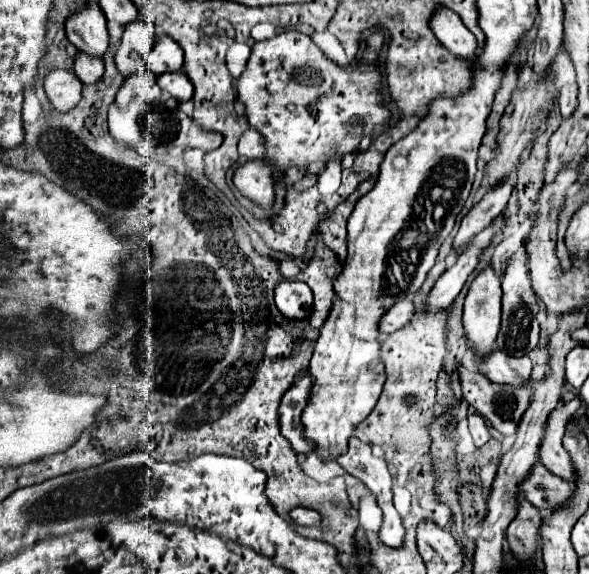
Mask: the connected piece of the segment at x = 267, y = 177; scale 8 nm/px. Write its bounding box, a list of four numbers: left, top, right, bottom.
[234,31,390,207]

